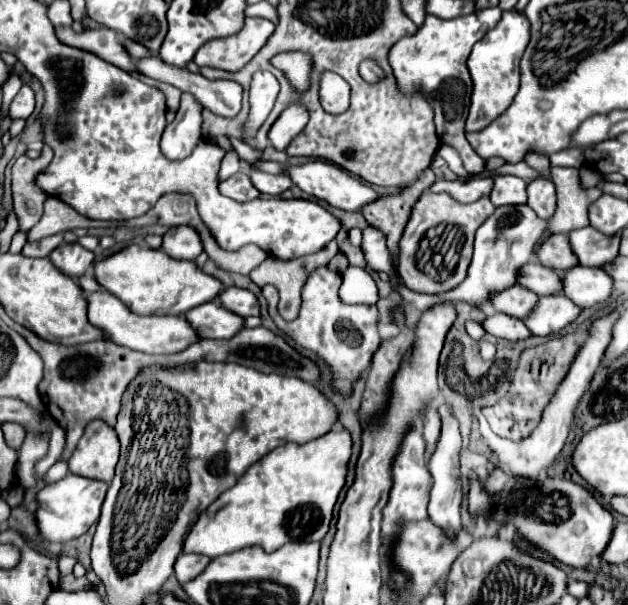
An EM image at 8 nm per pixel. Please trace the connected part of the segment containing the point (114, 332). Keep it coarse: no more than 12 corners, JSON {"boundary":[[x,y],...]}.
{"boundary":[[106,290],[88,320],[118,346],[176,354],[198,340],[186,318],[138,316]]}

